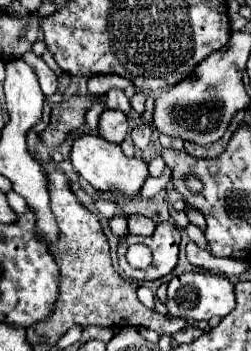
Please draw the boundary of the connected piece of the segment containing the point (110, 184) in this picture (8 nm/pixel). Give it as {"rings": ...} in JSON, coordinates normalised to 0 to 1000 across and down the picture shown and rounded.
{"rings":[[[331,385],[299,396],[291,430],[283,430],[283,464],[315,487],[331,510],[347,510],[386,544],[434,544],[434,550],[490,550],[514,567],[554,567],[562,533],[578,510],[594,504],[586,464],[554,447],[498,447],[474,413],[434,407],[402,396],[394,385]]]}

